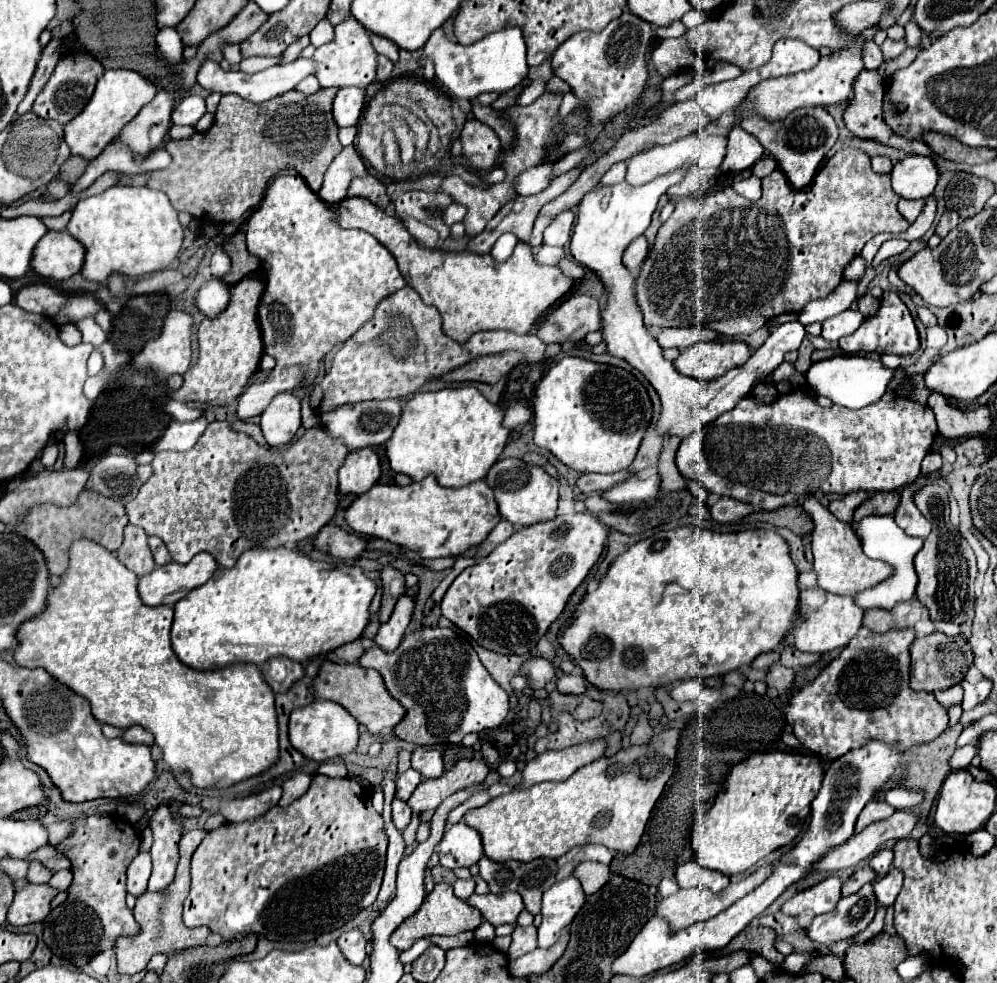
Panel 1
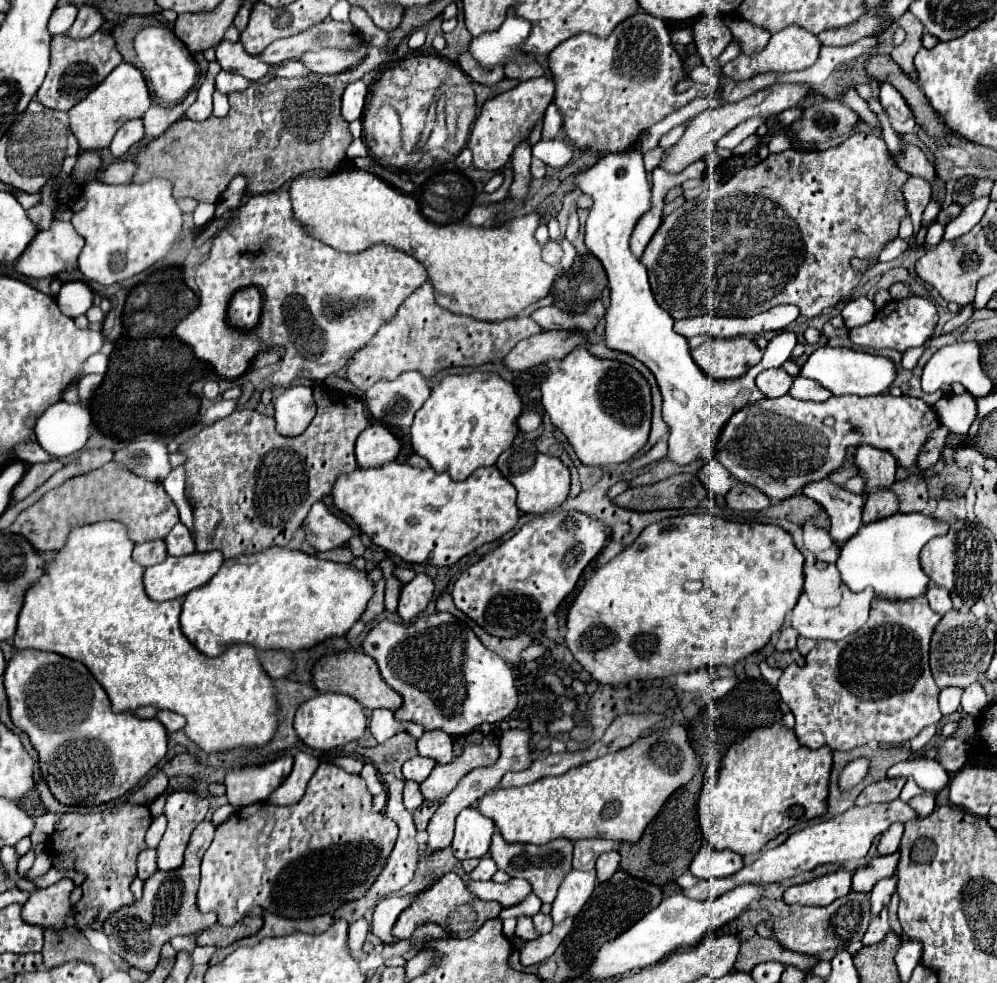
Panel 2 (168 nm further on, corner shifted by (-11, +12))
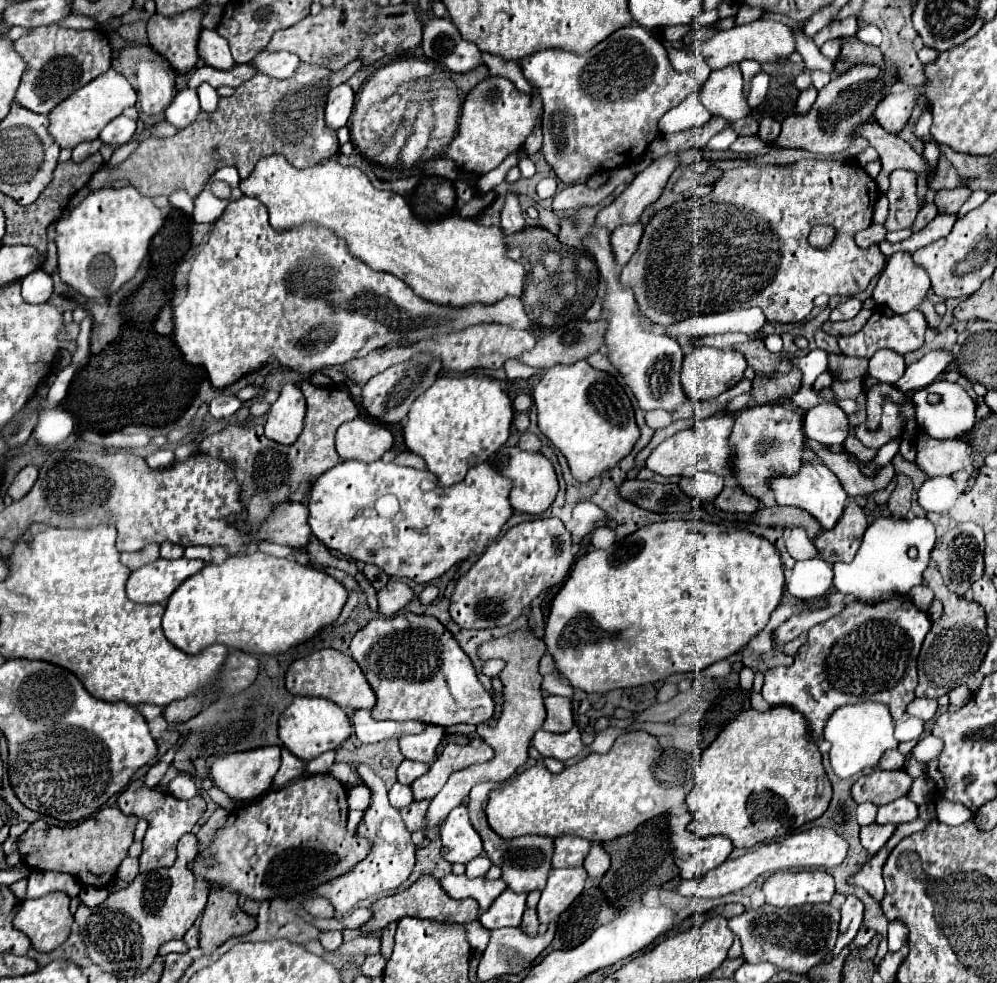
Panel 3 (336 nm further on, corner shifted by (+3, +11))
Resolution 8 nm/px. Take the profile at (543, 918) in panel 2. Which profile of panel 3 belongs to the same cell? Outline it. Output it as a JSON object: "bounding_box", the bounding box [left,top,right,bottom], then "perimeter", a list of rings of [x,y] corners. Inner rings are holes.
{"bounding_box":[521,909,539,935],"perimeter":[[[525,909],[523,921],[521,921],[521,931],[525,931],[527,935],[535,935],[537,933],[537,927],[539,927],[537,911],[535,909]]]}

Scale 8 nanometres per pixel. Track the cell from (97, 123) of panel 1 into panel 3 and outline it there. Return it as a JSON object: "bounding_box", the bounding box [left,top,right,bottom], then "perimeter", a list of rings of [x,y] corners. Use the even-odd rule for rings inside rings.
{"bounding_box":[49,69,137,149],"perimeter":[[[109,69],[109,71],[101,73],[101,77],[93,79],[89,85],[85,85],[85,89],[73,93],[73,97],[67,97],[65,101],[61,101],[61,105],[57,105],[57,109],[53,109],[53,113],[49,113],[49,121],[51,121],[49,133],[65,149],[73,149],[75,145],[79,145],[83,141],[95,141],[99,137],[101,129],[109,121],[119,117],[127,107],[133,107],[135,101],[137,101],[137,95],[135,95],[133,87],[129,85],[129,81],[115,69]]]}

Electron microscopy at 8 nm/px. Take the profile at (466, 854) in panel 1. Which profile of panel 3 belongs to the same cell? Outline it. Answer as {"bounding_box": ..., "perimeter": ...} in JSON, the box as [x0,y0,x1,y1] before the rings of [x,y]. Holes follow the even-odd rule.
{"bounding_box":[441,807,483,863],"perimeter":[[[455,807],[441,827],[441,857],[449,863],[469,863],[483,851],[483,841],[473,829],[467,807]]]}

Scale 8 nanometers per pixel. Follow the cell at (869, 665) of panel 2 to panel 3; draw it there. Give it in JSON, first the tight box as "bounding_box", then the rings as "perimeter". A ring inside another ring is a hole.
{"bounding_box":[763,597,931,745],"perimeter":[[[893,597],[881,603],[851,601],[845,605],[841,613],[833,615],[825,623],[815,625],[813,631],[809,631],[809,641],[799,647],[791,667],[775,667],[765,673],[763,699],[771,707],[785,705],[785,707],[797,709],[807,721],[811,741],[817,745],[823,741],[823,729],[827,719],[833,715],[837,707],[843,707],[843,705],[877,701],[889,707],[893,719],[899,719],[905,715],[907,705],[915,699],[917,655],[929,627],[931,627],[929,615],[919,611],[909,601],[909,597]]]}

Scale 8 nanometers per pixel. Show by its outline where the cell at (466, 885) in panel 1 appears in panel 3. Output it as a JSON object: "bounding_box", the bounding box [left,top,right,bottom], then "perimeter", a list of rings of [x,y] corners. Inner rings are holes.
{"bounding_box":[467,855,491,877],"perimeter":[[[479,855],[479,857],[475,857],[475,859],[471,859],[467,863],[467,877],[481,877],[481,875],[485,875],[489,871],[489,867],[491,867],[489,857]]]}

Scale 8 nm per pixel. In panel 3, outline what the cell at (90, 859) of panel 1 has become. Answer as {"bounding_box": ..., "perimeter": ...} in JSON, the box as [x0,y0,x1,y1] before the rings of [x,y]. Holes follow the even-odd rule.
{"bounding_box":[19,807,137,887],"perimeter":[[[105,807],[75,827],[55,827],[35,821],[19,839],[19,853],[25,865],[41,871],[61,871],[73,875],[85,887],[105,887],[115,879],[121,861],[133,843],[137,817],[123,815],[117,807]]]}

